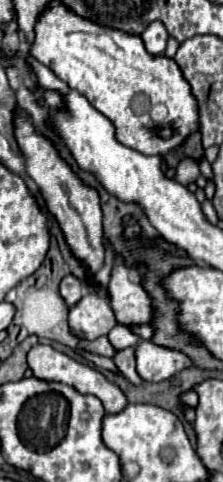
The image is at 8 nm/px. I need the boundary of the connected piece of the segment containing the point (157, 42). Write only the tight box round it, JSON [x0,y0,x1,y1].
[142,21,168,57]

